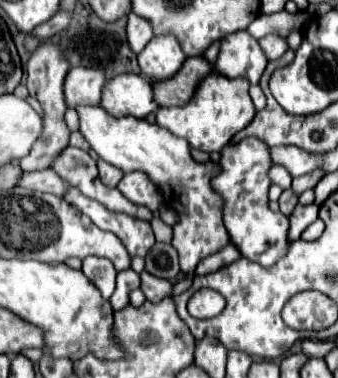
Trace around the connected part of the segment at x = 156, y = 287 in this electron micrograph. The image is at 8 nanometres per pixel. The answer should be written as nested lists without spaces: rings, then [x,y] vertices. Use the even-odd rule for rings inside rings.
[[[141,272],[141,290],[143,290],[143,294],[147,296],[149,302],[157,304],[159,300],[171,296],[173,284],[171,284],[169,280],[163,280],[163,278],[151,276],[149,272]]]

